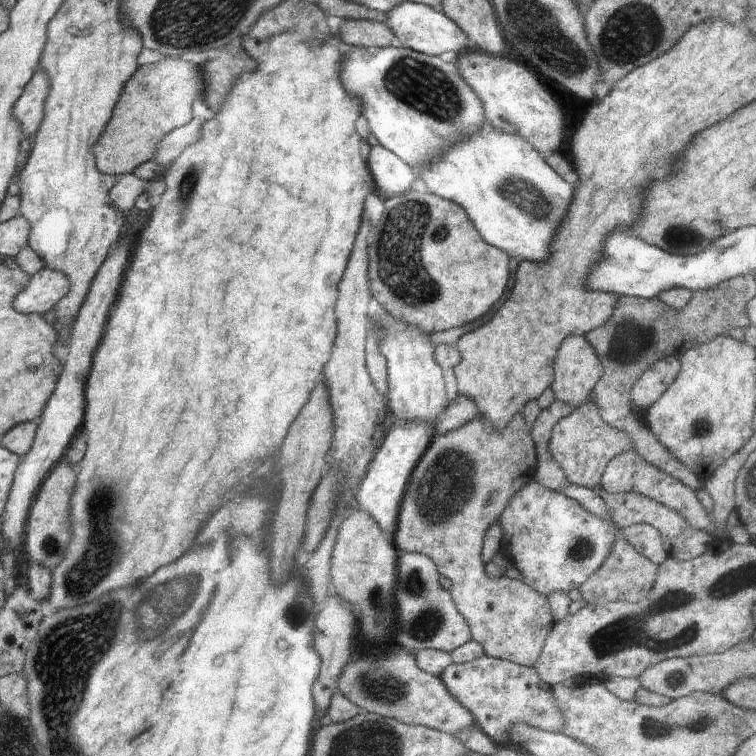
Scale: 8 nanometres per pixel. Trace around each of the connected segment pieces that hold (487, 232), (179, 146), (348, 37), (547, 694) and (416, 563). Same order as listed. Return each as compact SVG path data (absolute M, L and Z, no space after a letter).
M488 123L476 134L470 134L466 142L458 142L456 146L450 144L450 148L446 148L442 156L434 158L430 166L424 164L418 174L426 182L428 192L452 200L466 210L466 214L476 224L478 232L482 234L481 238L484 238L486 243L490 242L492 246L506 250L510 258L522 262L544 262L548 258L554 234L566 218L576 190L575 184L568 184L544 162L539 152L526 142L526 138L496 130Z
M193 117L190 122L172 130L166 134L160 144L158 144L158 152L152 158L152 162L158 162L162 166L170 165L188 146L196 144L200 140L200 126L203 122L200 118Z
M342 20L338 37L348 45L360 48L391 47L394 32L390 26L372 20Z
M484 655L472 662L448 666L440 678L454 700L472 714L478 727L496 745L520 747L510 740L510 728L516 722L564 734L564 714L558 708L552 688L540 680L533 667Z
M406 552L402 557L398 556L394 602L398 606L399 631L394 638L402 649L416 653L425 649L451 653L473 641L468 622L458 612L450 592L440 585L439 578L436 566L425 555Z

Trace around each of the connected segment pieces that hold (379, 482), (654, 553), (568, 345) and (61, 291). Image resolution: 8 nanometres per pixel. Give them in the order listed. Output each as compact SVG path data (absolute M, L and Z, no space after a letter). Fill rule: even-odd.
M396 421L386 434L386 440L380 446L356 492L355 507L364 510L389 536L393 536L398 528L398 514L400 514L400 506L402 506L410 476L418 466L420 458L424 456L424 452L428 450L434 436L435 430L426 422Z
M634 524L622 530L622 535L638 554L658 567L669 557L661 533L650 524Z
M584 335L568 336L556 352L554 358L554 381L551 390L555 400L560 400L574 408L588 401L596 382L602 377L602 364L594 348L584 338Z
M43 268L31 276L26 289L14 298L13 307L24 313L45 314L69 291L70 282L65 274Z

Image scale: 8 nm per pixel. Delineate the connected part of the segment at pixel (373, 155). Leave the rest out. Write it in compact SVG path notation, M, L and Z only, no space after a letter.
M380 144L368 150L366 164L382 198L394 194L406 194L410 190L410 184L416 178L414 170L406 162Z

